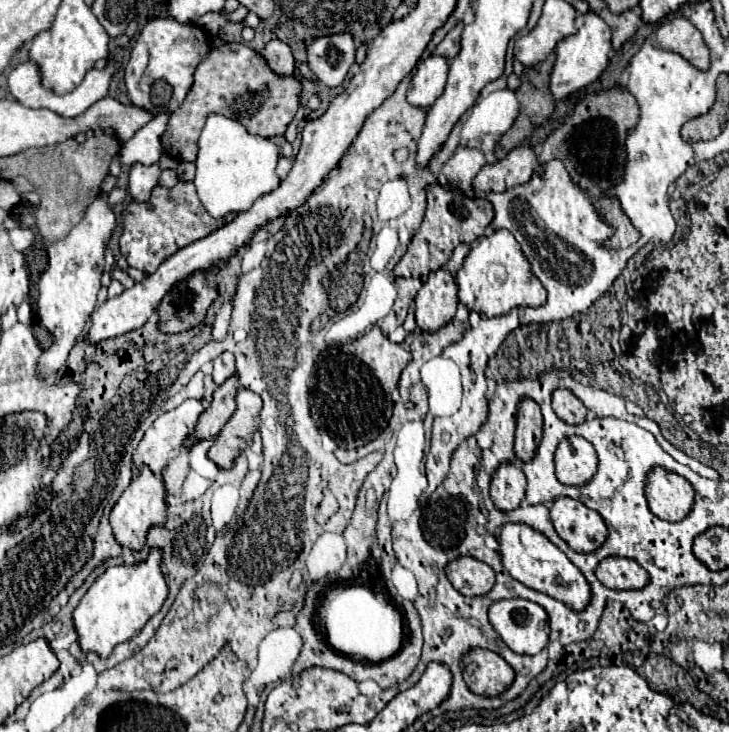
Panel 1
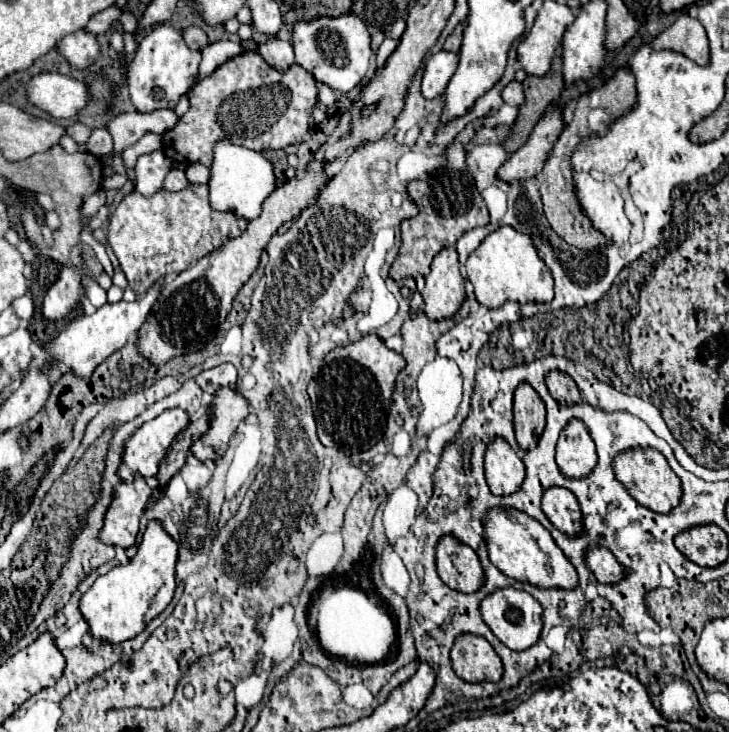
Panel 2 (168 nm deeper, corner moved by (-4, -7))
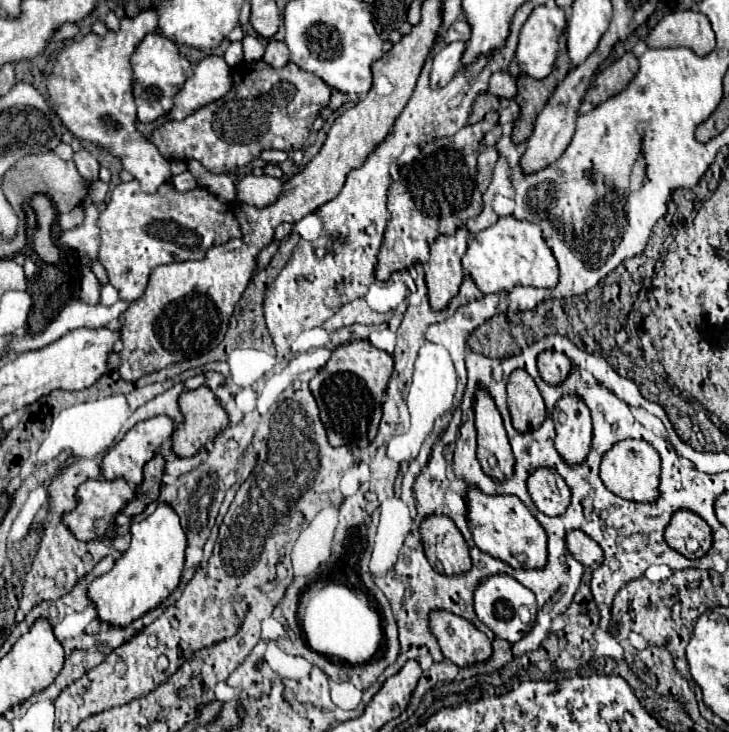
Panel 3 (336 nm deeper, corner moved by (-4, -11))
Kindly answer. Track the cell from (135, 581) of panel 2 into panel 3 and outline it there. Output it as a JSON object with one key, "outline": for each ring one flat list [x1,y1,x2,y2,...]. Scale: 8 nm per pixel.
{"outline":[[159,504,149,518,133,524,131,534,133,540,129,550,123,552,111,572,95,578,87,592,99,620,117,628,127,628,145,612,161,606,161,602,177,588,185,562,187,538,177,514,167,504]]}

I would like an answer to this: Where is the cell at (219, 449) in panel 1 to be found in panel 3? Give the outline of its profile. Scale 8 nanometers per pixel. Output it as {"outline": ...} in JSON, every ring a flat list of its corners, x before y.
{"outline":[[201,386,197,390,187,390,179,396,179,406,185,416,185,428,177,428,173,434,173,452,181,458,191,458,195,456,201,448,207,446,207,442,215,440,227,426,229,426,229,416,225,408,221,406,219,398,209,386]]}

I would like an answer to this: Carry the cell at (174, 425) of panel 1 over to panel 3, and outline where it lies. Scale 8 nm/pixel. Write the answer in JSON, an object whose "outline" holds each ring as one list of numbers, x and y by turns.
{"outline":[[155,416,151,420,145,420,145,422,139,422,135,424,125,436,121,442,117,442,103,458,103,464,101,464,101,470,103,470,103,478,107,480,113,480,115,476,117,478,125,478,127,482,131,484,141,484,143,480,143,466,155,456,155,448,161,446,163,442,169,442,171,436,175,432,175,422,169,418,169,416]]}

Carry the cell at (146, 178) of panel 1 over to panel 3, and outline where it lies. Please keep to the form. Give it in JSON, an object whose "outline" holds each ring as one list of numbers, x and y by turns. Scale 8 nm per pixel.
{"outline":[[149,8,135,18,123,18,121,30,107,32,105,38,87,34,83,40,73,42,57,56,53,72,47,80,49,100,55,106,63,126,79,140,89,140,119,156,123,168,135,176,135,180,141,184,141,190,147,194,157,192,157,188,171,178,171,168,169,160,165,160,157,148,135,130,135,102,129,58,145,34,157,30,157,20,157,8]]}

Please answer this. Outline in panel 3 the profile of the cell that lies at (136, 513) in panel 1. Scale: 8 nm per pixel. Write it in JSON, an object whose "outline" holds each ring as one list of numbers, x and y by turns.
{"outline":[[97,478,97,480,87,480,79,486,79,506,71,512,65,514,63,520,65,524,73,530,77,540,83,542,91,542,97,538,115,538,115,518,117,514,133,500,135,490,129,486,129,482,125,478,117,478,113,482,105,480,105,478]]}

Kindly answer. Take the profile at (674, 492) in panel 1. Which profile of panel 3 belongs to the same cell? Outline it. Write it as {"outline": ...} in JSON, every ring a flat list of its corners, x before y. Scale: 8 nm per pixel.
{"outline":[[623,440,615,444,601,462,601,480,603,484,617,494,619,498,631,500,631,502,643,502,651,504,655,502,661,492,659,492,659,482,661,482,661,458,659,452,647,444,645,440]]}

